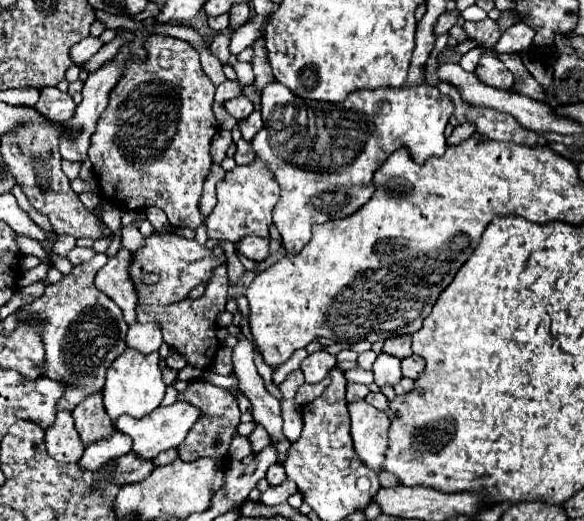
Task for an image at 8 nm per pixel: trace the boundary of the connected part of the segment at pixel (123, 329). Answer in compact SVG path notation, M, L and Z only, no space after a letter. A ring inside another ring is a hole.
M99 253L91 261L77 265L71 275L49 285L39 299L23 305L17 313L19 323L35 319L41 325L37 331L41 331L41 341L45 343L43 377L65 383L65 395L61 403L57 403L57 411L73 411L87 395L99 393L105 383L107 367L127 349L127 323L121 309L93 285L97 271L105 263L107 255ZM95 295L101 295L97 303Z

